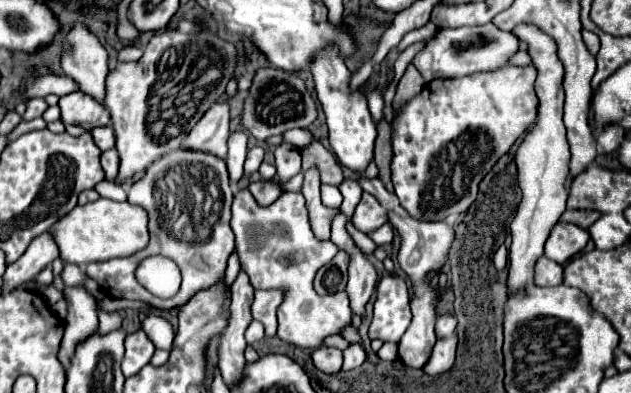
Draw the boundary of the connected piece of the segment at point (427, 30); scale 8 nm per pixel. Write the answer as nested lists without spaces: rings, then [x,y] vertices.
[[[429,21],[423,27],[408,32],[399,43],[399,47],[398,47],[399,50],[402,52],[408,46],[416,42],[430,39],[431,37],[433,37],[436,30],[437,30],[437,26],[433,22]]]

